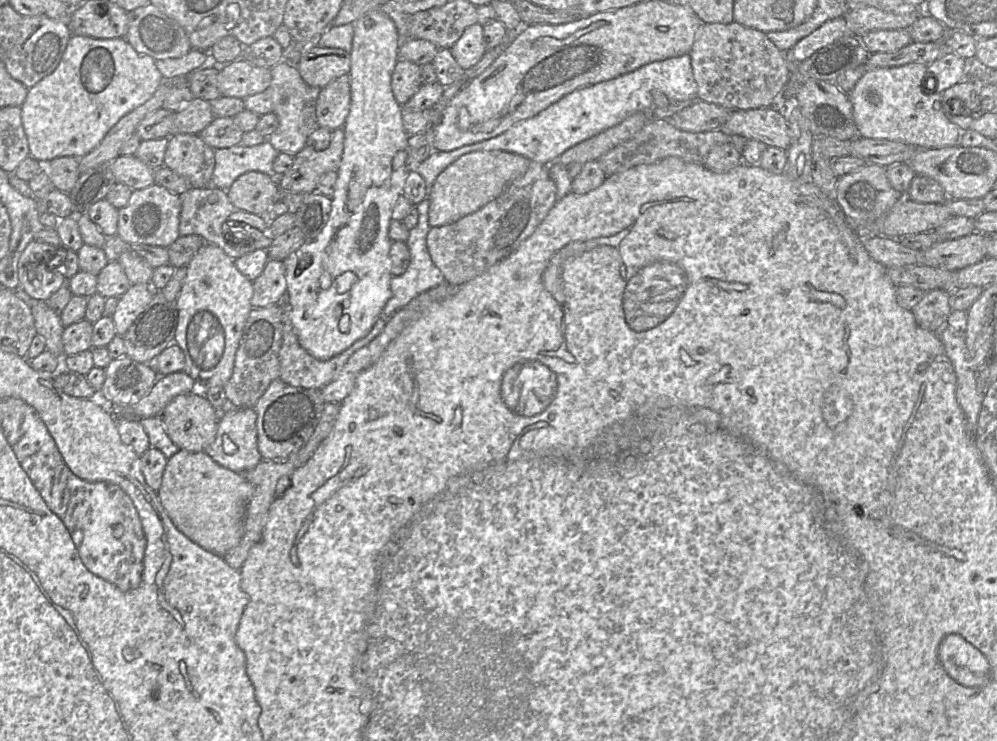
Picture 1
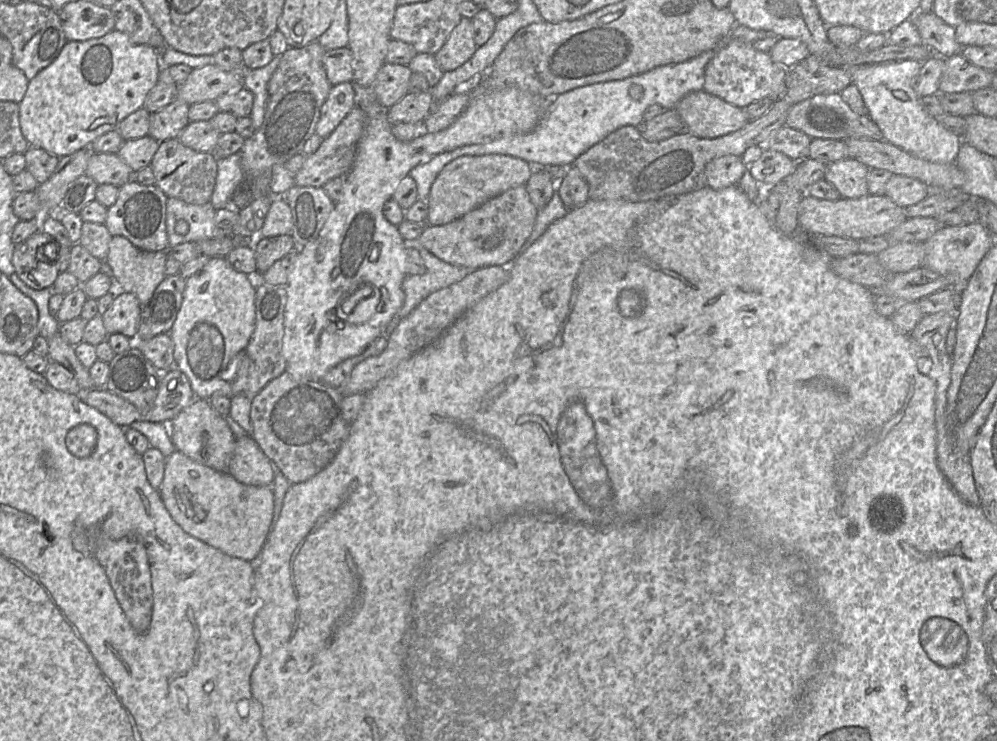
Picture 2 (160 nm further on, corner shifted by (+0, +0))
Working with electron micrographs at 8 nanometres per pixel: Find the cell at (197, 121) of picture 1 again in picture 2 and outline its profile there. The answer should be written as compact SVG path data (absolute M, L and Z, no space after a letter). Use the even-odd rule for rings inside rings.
M175 100L164 108L150 113L148 136L159 142L176 139L190 123L189 107L189 104L181 100Z

